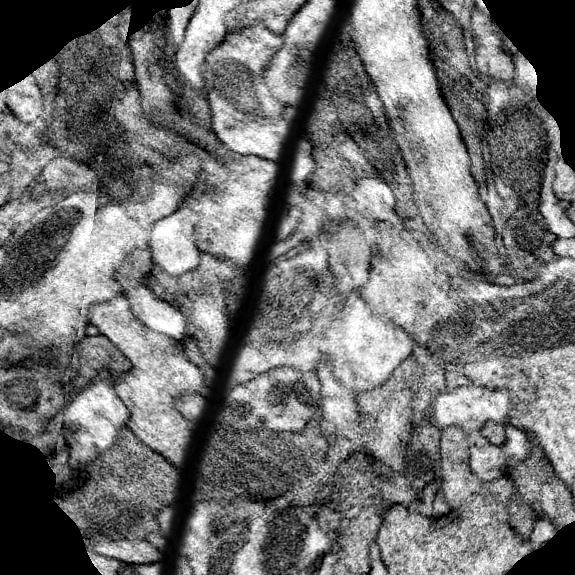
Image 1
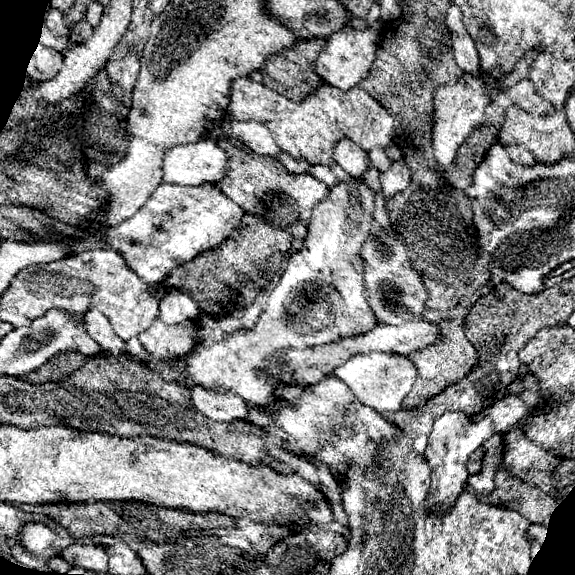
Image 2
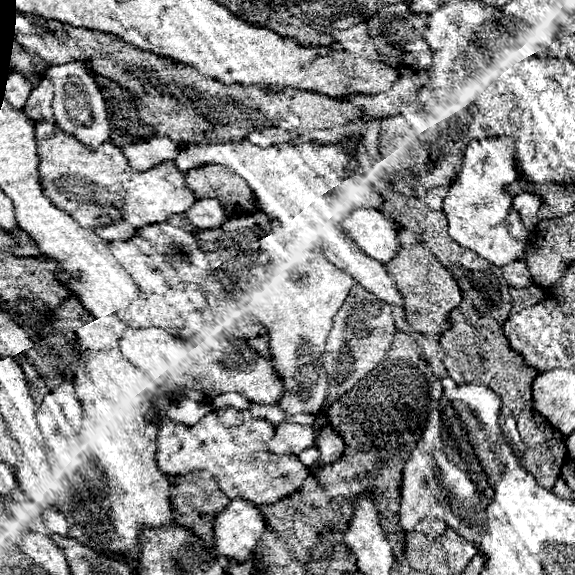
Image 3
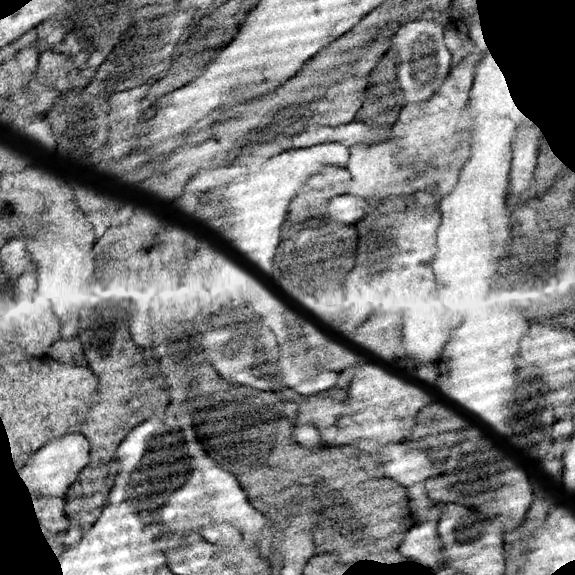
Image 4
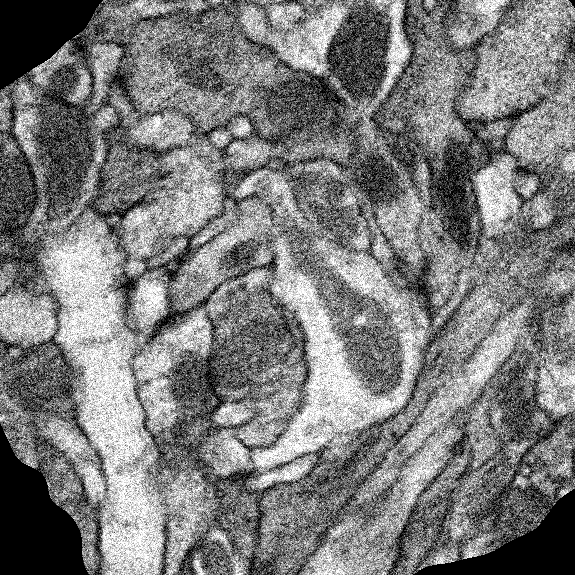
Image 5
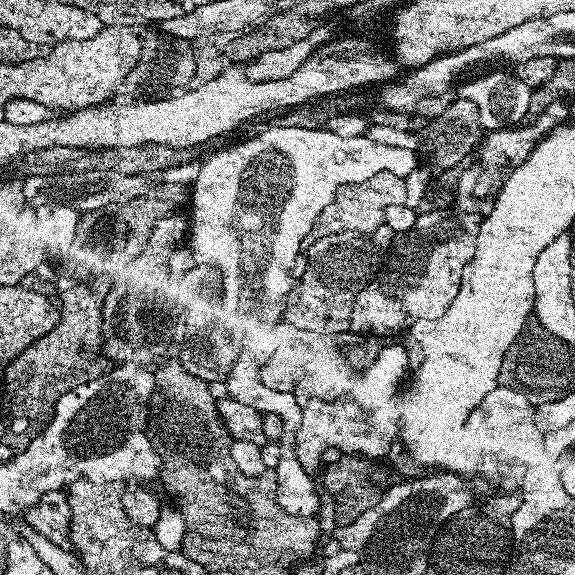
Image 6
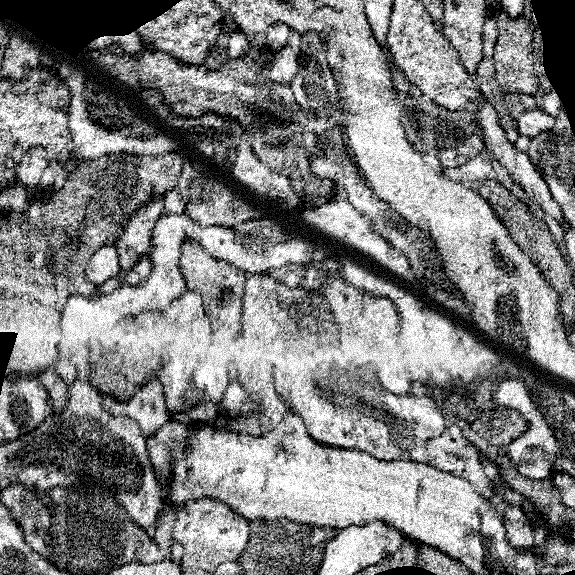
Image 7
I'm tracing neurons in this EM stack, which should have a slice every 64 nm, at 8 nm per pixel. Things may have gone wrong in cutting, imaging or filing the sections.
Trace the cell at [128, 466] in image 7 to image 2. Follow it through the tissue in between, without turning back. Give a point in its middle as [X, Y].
[295, 0]

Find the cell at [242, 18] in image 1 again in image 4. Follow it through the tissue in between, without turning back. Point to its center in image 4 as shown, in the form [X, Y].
[461, 48]

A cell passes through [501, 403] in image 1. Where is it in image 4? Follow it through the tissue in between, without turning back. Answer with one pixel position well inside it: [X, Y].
[63, 252]

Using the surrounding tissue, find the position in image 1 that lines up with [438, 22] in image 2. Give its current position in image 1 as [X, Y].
[95, 527]

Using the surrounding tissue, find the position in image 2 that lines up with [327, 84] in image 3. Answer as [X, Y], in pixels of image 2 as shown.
[250, 481]

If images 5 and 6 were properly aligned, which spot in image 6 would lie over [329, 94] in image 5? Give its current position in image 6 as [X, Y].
[146, 414]

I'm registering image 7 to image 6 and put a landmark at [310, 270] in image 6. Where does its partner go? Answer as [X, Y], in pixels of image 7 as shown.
[298, 291]

